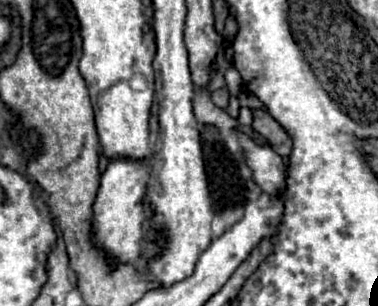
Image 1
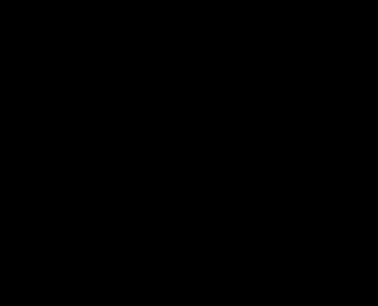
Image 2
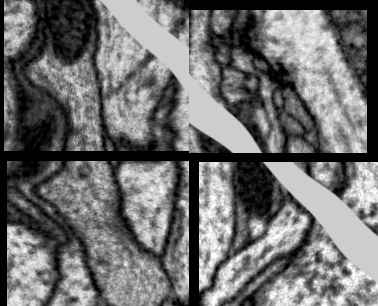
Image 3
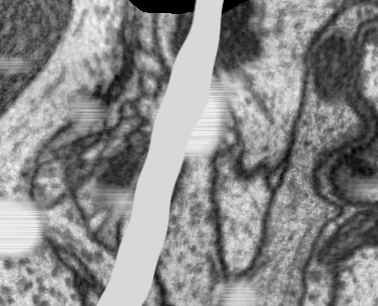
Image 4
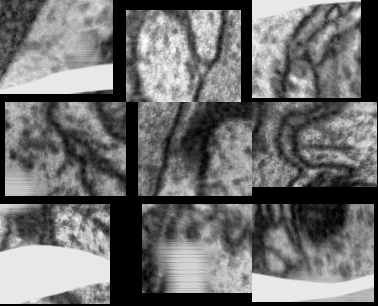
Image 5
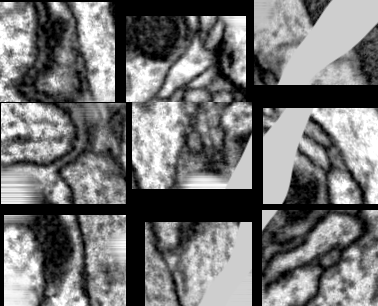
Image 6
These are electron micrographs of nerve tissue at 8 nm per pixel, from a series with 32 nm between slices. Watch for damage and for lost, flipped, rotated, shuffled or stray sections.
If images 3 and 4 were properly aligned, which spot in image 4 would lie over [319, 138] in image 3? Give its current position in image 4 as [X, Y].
[36, 158]

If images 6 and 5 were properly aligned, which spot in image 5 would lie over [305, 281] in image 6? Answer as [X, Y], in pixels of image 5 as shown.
[93, 171]

